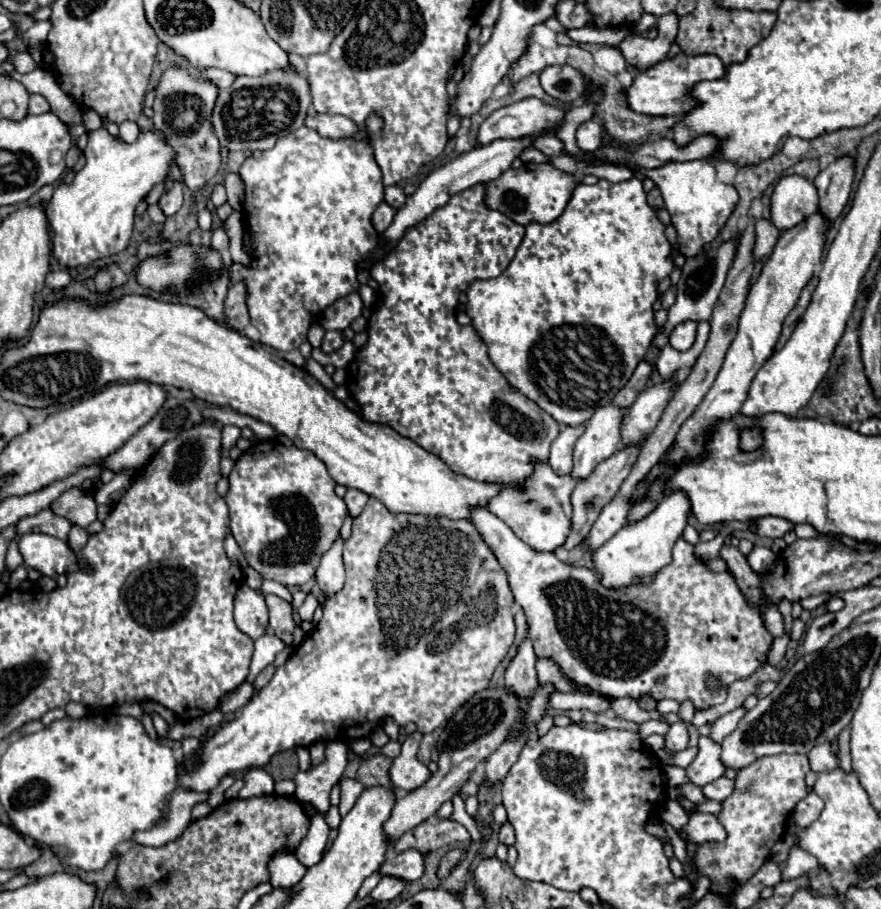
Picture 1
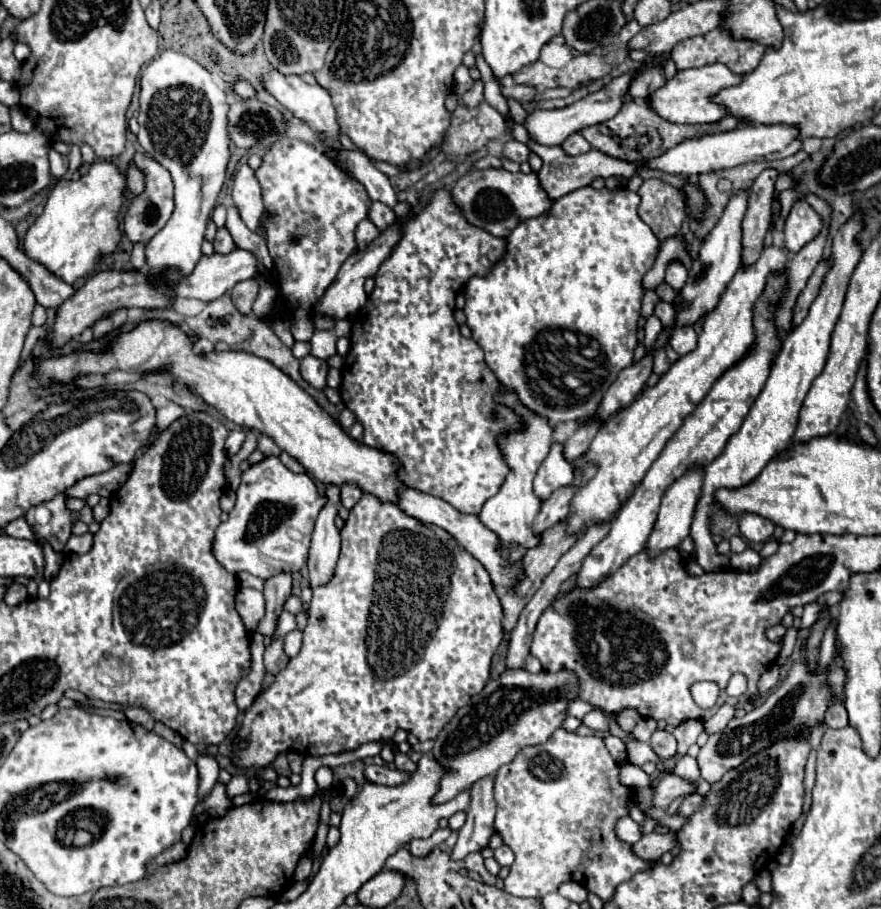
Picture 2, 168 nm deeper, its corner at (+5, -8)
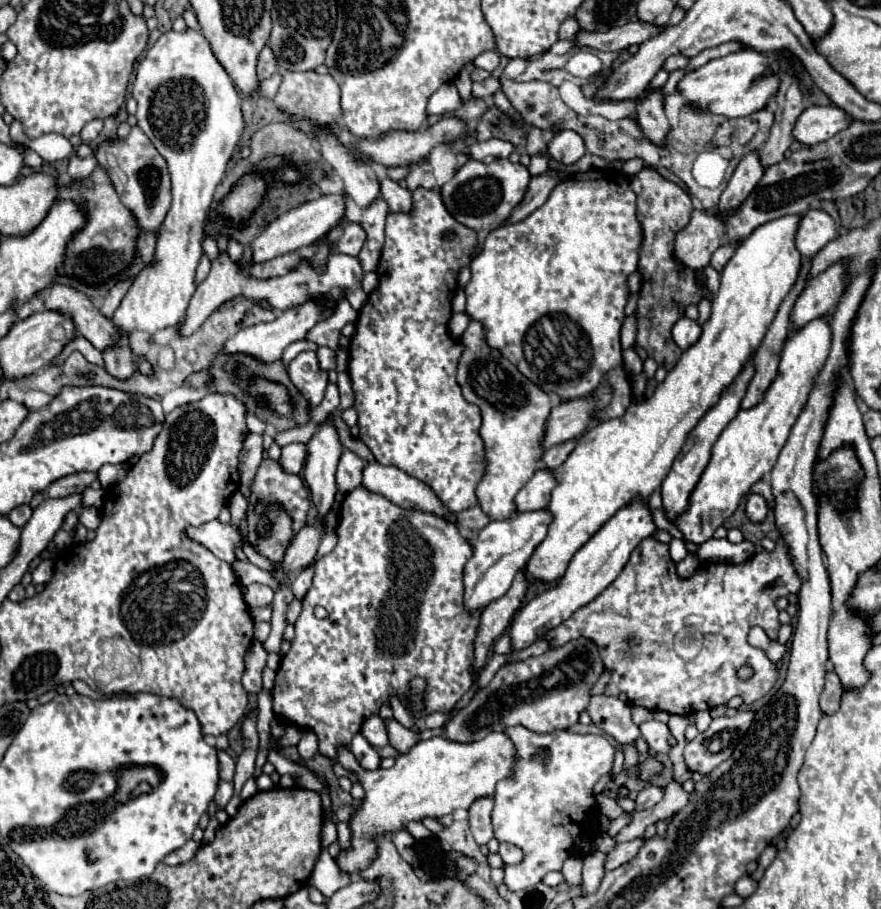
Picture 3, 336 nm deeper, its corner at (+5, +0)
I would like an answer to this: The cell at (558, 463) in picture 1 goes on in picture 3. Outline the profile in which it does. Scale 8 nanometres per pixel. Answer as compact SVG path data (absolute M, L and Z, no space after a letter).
M539 469L515 495L517 513L543 509L547 505L547 499L551 497L551 487L555 487L555 483L551 483L551 471Z

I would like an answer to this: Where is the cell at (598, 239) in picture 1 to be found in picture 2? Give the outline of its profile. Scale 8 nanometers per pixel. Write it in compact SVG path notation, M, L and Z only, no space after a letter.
M583 187L579 191L573 191L553 203L553 209L537 219L529 219L519 223L519 227L507 237L507 253L505 259L499 261L491 275L487 277L471 277L469 283L465 285L465 307L463 313L467 317L467 325L471 329L473 339L479 343L479 347L485 351L485 363L487 367L495 373L499 383L513 391L523 407L529 411L541 415L547 419L551 427L563 421L583 421L593 417L603 401L603 395L611 387L611 383L617 379L619 371L623 371L627 365L633 363L633 353L637 347L637 321L641 317L641 299L645 295L643 289L643 275L653 267L659 245L661 241L655 237L651 227L641 221L637 215L637 205L639 205L639 195L629 191L629 189L599 189L595 191L593 187Z

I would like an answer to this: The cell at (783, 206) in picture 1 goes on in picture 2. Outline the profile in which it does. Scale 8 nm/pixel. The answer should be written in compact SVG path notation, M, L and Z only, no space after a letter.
M797 199L785 219L785 247L797 253L805 243L809 243L821 231L821 217L817 211L805 201Z

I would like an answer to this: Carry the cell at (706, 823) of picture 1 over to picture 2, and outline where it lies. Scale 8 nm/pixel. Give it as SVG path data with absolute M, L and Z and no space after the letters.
M653 831L653 833L649 833L649 835L643 835L641 841L637 841L637 843L633 845L633 851L635 851L639 857L643 857L643 859L657 861L663 853L671 851L671 849L675 847L675 843L677 843L677 833L669 831L669 833L661 835L661 833Z

